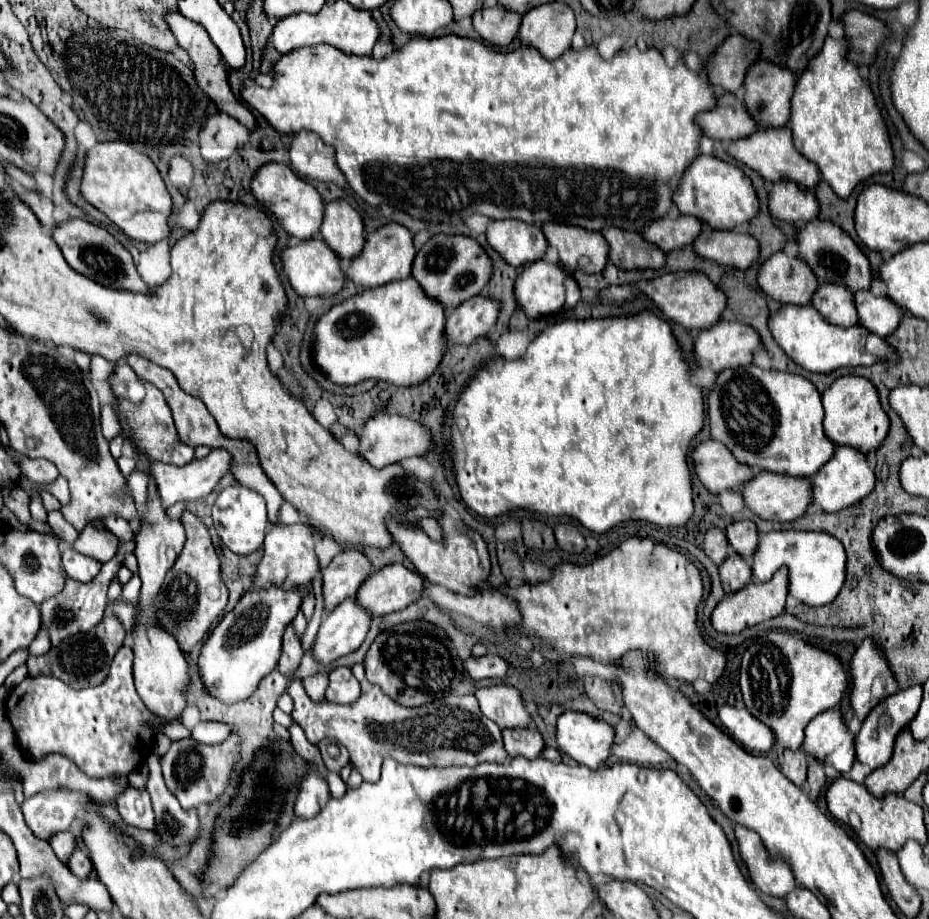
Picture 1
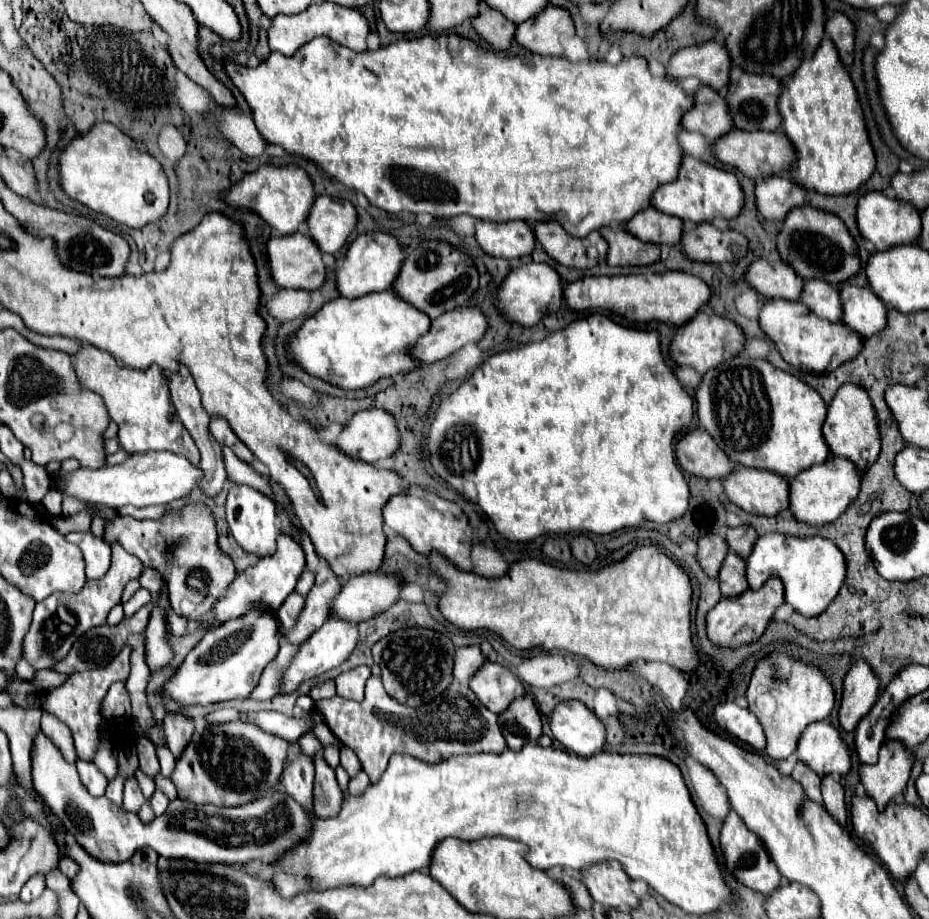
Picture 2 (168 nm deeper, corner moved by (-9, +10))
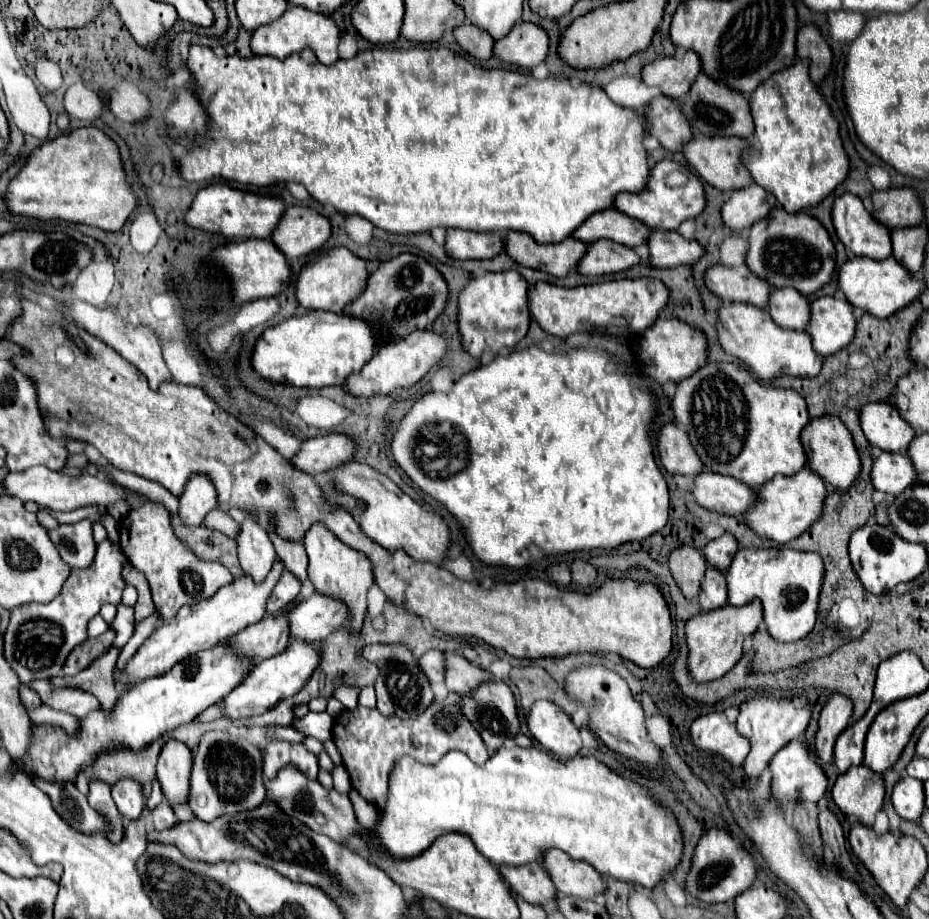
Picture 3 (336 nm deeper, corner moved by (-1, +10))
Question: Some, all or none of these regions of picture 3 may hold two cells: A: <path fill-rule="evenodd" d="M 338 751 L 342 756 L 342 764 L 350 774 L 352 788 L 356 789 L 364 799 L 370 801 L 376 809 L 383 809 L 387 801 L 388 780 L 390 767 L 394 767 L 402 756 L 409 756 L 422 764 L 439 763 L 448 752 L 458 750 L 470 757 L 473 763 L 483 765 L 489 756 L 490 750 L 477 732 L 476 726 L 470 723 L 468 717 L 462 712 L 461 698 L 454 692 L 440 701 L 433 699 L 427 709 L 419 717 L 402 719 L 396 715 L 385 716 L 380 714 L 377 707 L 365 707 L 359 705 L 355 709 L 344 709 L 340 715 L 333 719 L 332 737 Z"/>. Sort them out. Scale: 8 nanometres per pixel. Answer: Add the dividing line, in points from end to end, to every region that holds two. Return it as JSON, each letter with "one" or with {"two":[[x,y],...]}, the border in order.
{"A":"one"}

